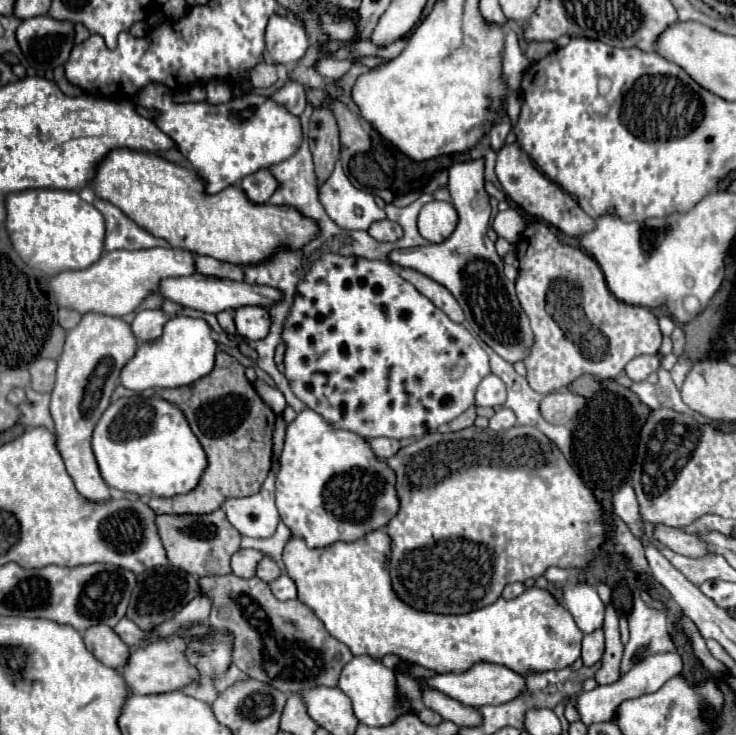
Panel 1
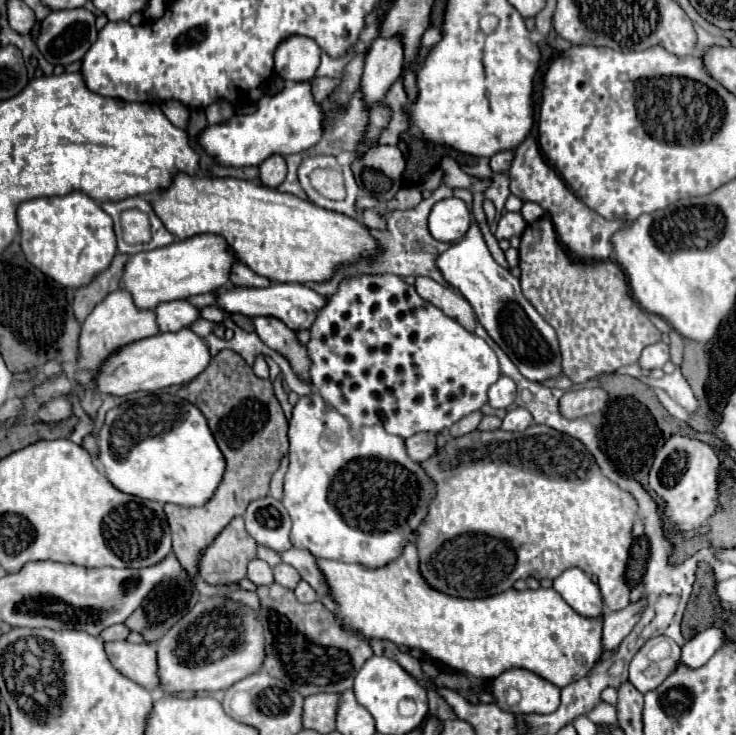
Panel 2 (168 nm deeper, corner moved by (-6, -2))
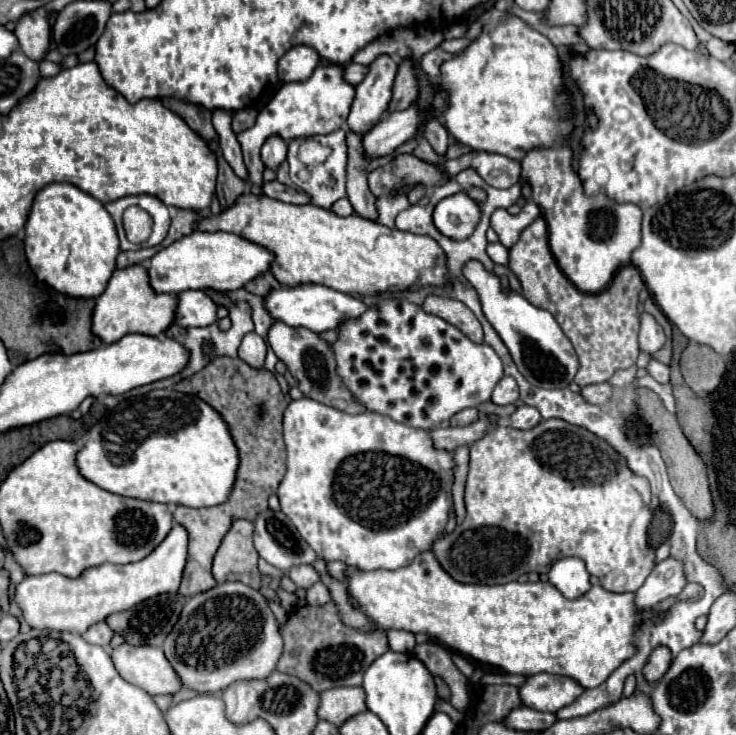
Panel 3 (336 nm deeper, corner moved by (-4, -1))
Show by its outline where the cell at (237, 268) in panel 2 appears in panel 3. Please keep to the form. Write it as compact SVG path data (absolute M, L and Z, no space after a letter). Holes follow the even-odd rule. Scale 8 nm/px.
M265 273L265 275L259 275L257 279L253 279L253 283L247 283L245 289L259 297L267 297L267 293L271 293L271 289L281 289L281 283L271 273Z

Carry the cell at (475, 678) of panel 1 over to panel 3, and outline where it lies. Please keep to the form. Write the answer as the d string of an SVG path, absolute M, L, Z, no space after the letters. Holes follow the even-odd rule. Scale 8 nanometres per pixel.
M553 673L531 675L527 677L527 683L519 687L525 707L551 713L571 705L571 701L575 701L575 697L579 697L579 693L583 691L585 687L581 687L571 677L553 675Z

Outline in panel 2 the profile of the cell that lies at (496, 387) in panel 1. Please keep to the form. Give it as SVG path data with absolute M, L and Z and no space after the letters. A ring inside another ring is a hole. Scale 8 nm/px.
M501 376L491 388L489 388L489 404L493 408L509 408L515 400L515 382L507 376Z

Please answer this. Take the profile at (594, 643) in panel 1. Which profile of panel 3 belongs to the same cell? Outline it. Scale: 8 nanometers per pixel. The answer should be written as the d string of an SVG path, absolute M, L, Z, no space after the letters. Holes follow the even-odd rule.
M669 557L657 563L657 567L651 571L651 575L645 579L643 587L635 593L637 595L637 607L649 609L657 603L675 597L681 593L681 589L687 585L683 561Z

